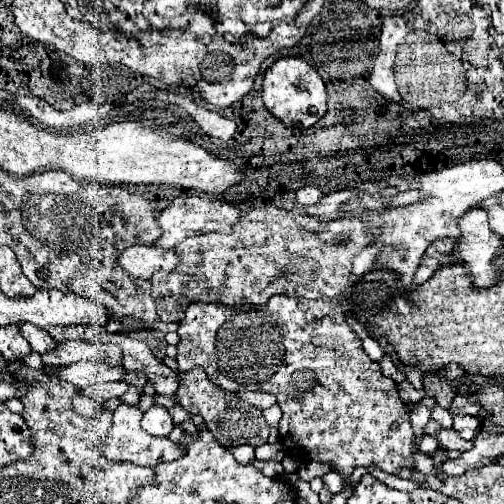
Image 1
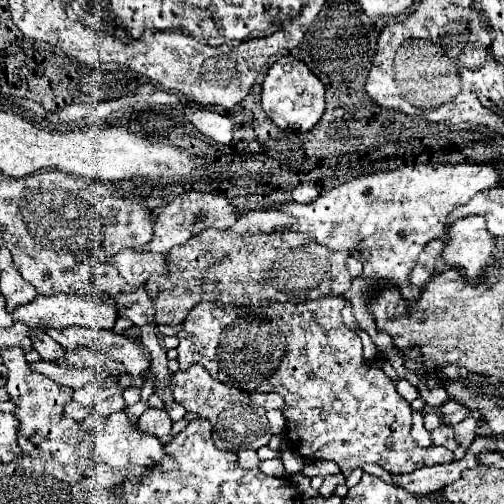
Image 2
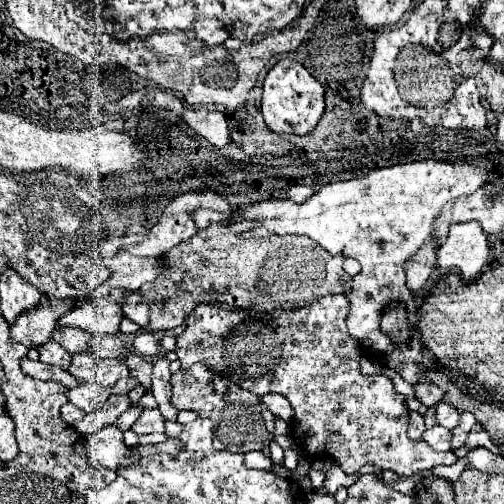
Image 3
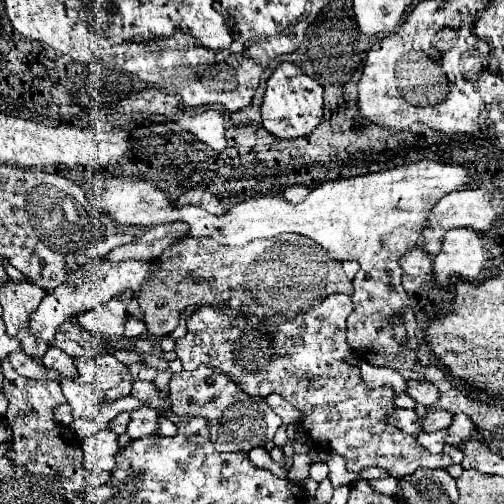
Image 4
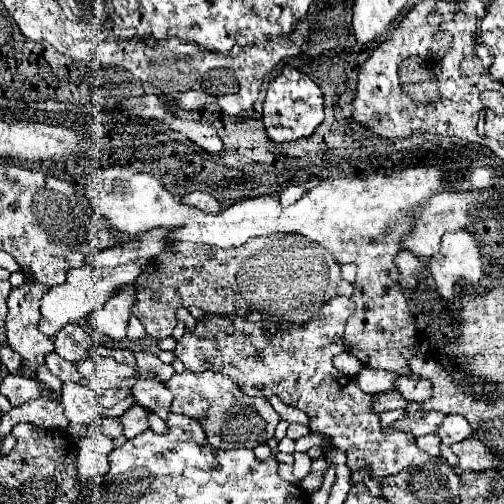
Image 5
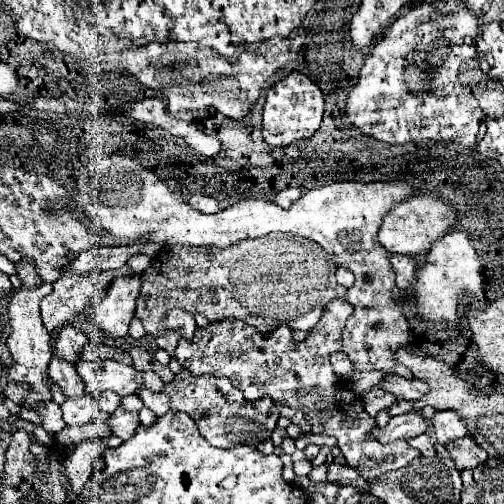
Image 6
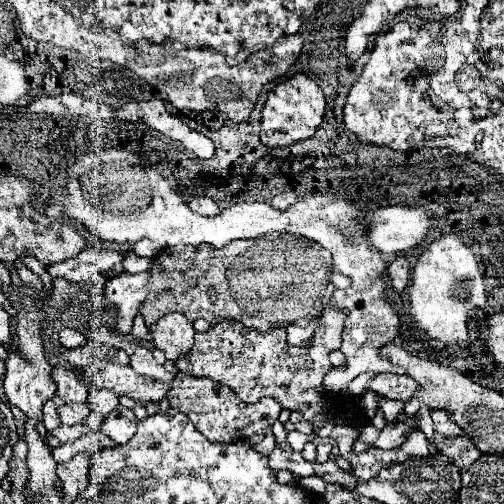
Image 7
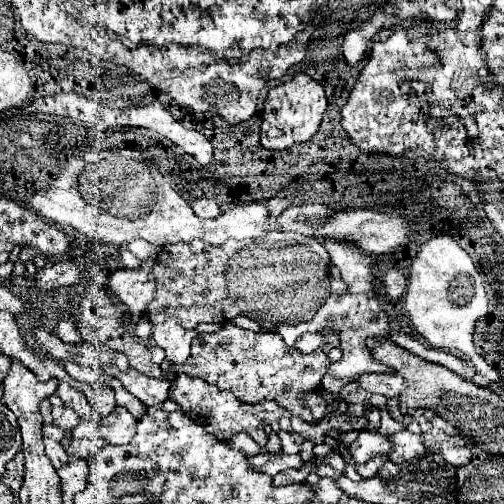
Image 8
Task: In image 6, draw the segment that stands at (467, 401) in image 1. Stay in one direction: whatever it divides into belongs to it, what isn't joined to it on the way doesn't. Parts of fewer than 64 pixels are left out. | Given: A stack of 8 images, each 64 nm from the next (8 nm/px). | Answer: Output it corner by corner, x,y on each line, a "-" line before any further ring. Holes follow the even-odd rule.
426,406
422,410
412,410
402,416
394,416
384,428
376,428
372,434
380,442
392,442
396,438
414,438
422,432
428,432
432,428
432,418
438,410
432,406

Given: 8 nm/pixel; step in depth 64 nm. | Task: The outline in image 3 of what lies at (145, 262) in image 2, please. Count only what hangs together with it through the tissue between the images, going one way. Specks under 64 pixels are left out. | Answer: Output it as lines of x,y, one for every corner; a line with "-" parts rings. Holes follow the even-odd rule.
118,252
114,260
106,262
106,268
112,272
110,280
98,286
88,294
88,298
108,296
112,288
126,288
138,290
144,282
154,280
160,274
160,260
158,258
138,258
128,252

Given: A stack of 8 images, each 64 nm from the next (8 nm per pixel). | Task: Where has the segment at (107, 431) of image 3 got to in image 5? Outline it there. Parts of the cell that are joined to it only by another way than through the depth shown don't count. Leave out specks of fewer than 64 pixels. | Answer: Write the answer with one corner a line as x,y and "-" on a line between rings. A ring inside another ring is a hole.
92,434
86,438
80,438
76,442
78,448
78,480
84,482
94,476
102,476
108,472
108,456
116,448
114,440
104,434

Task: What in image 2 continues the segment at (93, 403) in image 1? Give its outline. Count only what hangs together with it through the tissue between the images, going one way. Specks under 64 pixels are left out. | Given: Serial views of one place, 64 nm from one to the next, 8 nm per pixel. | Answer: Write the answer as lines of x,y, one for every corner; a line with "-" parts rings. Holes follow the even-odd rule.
70,400
70,402
66,404
66,414
68,414
70,418
74,418
74,420
84,420
84,418
90,414
90,410
84,408
84,406
80,406
80,404
76,404
76,400

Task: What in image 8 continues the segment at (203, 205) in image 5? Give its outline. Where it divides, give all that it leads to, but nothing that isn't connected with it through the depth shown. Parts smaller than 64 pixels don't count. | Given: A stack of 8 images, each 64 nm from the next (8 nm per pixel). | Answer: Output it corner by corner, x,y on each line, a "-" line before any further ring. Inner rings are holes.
198,198
192,202
192,208
194,208
194,214
198,218
216,218
220,214
220,208
214,200
208,200
208,198

